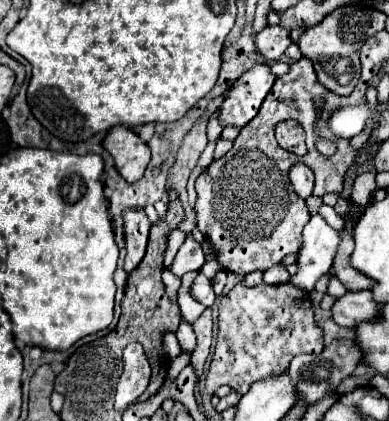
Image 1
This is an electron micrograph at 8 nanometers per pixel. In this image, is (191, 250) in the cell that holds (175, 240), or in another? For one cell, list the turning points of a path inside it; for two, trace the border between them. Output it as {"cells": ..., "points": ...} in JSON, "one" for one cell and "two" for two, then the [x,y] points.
{"cells":"two","points":[[168,269],[168,267],[172,265],[172,261],[174,261],[176,253],[178,253],[180,247],[184,244],[187,234]]}

